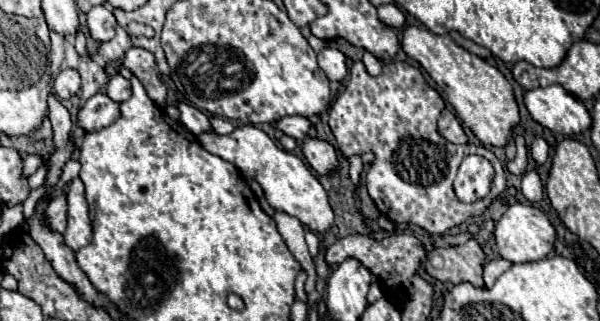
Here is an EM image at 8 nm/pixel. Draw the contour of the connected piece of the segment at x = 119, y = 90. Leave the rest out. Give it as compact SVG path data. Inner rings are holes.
M121 74L111 76L107 84L107 96L115 102L125 102L131 96L131 82L125 80Z

